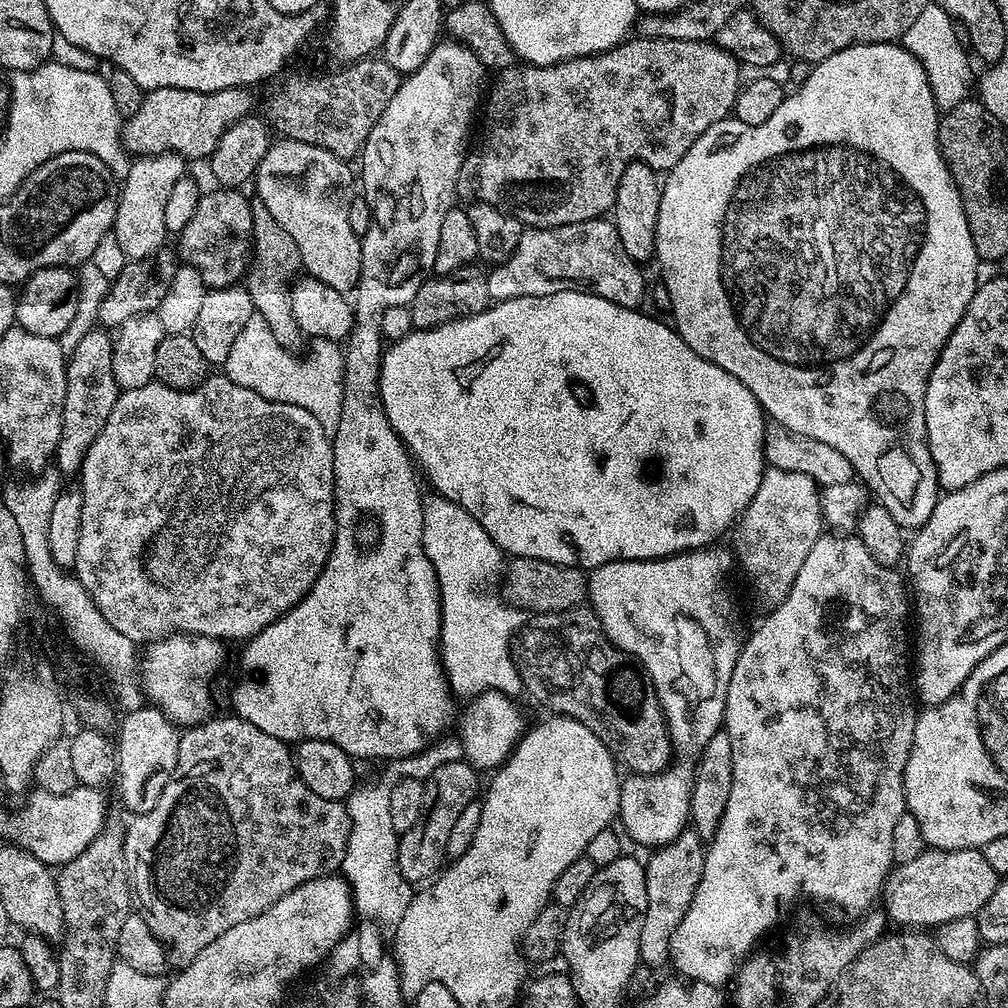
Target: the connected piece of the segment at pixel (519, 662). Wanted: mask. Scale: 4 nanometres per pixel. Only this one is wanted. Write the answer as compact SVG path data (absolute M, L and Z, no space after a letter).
M591 607L542 612L525 619L523 626L512 637L512 661L516 663L525 693L528 691L538 703L545 704L549 713L569 716L582 722L586 730L590 730L608 746L613 757L623 767L625 764L629 768L629 773L637 776L657 776L668 767L674 749L672 740L668 737L668 725L656 688L646 678L640 665L608 639L607 634L600 629L600 619Z

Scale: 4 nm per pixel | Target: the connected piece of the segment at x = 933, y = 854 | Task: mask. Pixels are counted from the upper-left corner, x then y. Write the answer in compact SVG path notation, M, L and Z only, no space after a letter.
M928 848L914 862L896 864L889 872L882 889L882 908L891 923L900 924L896 926L932 930L954 918L976 916L994 894L997 883L996 871L981 849Z

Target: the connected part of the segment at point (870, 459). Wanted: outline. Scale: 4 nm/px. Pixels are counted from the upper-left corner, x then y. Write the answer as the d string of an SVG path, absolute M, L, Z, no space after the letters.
M889 42L887 44L855 44L838 54L830 54L830 58L813 63L811 68L812 73L805 78L804 85L793 96L792 93L785 95L782 106L778 106L778 110L774 110L774 114L770 114L770 118L766 118L766 122L762 122L762 126L746 126L746 122L735 118L714 122L710 126L710 130L702 133L690 146L690 150L686 150L684 157L663 177L660 205L658 206L654 260L655 263L661 264L660 272L664 275L661 276L662 282L666 286L666 290L670 290L670 315L673 316L671 319L674 321L676 333L683 338L686 346L690 346L690 350L694 350L694 354L722 366L722 370L726 370L730 374L734 374L734 378L738 378L738 382L742 382L742 386L746 386L746 390L750 390L750 394L754 394L754 398L758 398L760 407L775 423L786 426L786 430L797 432L806 438L818 438L818 442L826 442L826 446L834 446L834 450L839 450L845 458L850 458L850 466L858 477L859 483L867 491L869 488L876 495L873 497L882 507L890 510L890 518L894 518L894 522L898 522L900 527L905 530L918 530L928 521L937 500L942 495L940 480L936 477L934 458L930 454L928 435L926 434L926 406L924 405L926 382L930 378L932 368L936 365L936 359L940 357L940 351L946 346L950 334L958 326L966 306L970 306L970 298L974 298L978 287L976 271L982 267L982 261L976 254L974 238L970 234L970 226L966 222L960 191L956 188L956 183L952 181L950 170L940 153L938 130L940 129L941 113L937 109L936 99L930 90L926 70L922 70L922 62L918 62L918 58L914 58L914 54L910 54L904 48L903 43Z

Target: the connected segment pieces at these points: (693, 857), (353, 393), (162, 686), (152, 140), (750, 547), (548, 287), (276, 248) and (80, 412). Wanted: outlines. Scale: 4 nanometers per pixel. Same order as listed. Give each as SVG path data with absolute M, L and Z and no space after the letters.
M686 830L674 838L674 842L655 849L644 864L646 874L646 914L640 931L640 959L646 965L669 963L672 955L674 930L678 922L686 918L690 902L694 902L694 890L702 882L706 842L693 830Z
M451 38L438 42L417 72L409 72L401 79L394 98L390 98L390 106L382 110L382 118L378 118L378 122L370 130L364 143L364 151L358 157L358 164L361 164L360 172L358 168L358 180L359 183L360 180L364 183L362 189L364 199L372 205L372 225L360 242L360 282L354 289L354 323L352 333L342 348L344 354L342 414L338 418L338 426L330 436L336 479L336 540L332 544L322 574L318 574L314 586L310 586L307 594L285 616L278 617L275 622L263 628L241 647L244 649L240 652L240 677L237 678L236 689L232 692L232 704L236 707L233 708L235 715L258 726L258 730L266 730L266 734L285 742L301 740L334 742L347 756L357 761L391 762L402 760L406 756L415 756L447 733L444 731L447 730L448 723L456 712L457 701L454 699L452 689L448 687L444 666L440 662L440 583L430 558L424 553L424 502L422 491L420 492L419 486L416 485L417 469L394 426L390 426L380 397L380 362L386 351L386 341L380 332L380 323L386 310L394 306L411 305L414 294L418 294L418 290L432 272L434 254L438 254L438 230L442 230L442 218L446 218L446 214L453 208L457 199L456 183L466 155L464 139L467 138L468 127L472 124L472 111L475 110L476 103L478 108L482 100L480 83L484 80L484 74L486 67L467 45Z
M173 632L145 647L138 664L140 691L153 708L159 708L177 726L195 726L212 708L212 679L224 660L225 645L209 636Z
M154 88L145 95L138 114L122 124L124 149L137 157L156 156L160 152L177 152L189 161L211 157L218 138L234 122L253 111L248 88L227 88L217 92L195 92L181 88Z
M765 467L758 494L754 494L750 506L735 525L735 563L752 583L757 598L767 606L781 604L786 594L790 594L790 586L794 586L806 554L810 554L810 546L822 535L825 522L820 514L821 491L814 478L806 474Z
M597 218L583 220L573 224L563 224L553 228L525 227L523 234L518 238L518 246L514 246L514 254L506 258L506 262L487 269L490 298L493 302L509 300L510 298L530 298L531 296L545 296L558 294L566 290L575 292L589 292L598 298L606 298L618 306L639 309L646 300L646 284L640 273L641 265L622 246L622 238L618 238L618 230L611 219Z
M260 199L252 200L252 258L246 273L246 287L256 307L255 315L261 316L270 326L270 334L283 348L296 354L301 350L302 333L292 313L292 285L301 275L302 265L298 246L294 246L294 238L282 230L282 226L266 210Z
M93 328L67 357L62 433L54 457L55 469L63 477L79 475L82 462L94 439L102 432L102 427L105 426L120 393L113 372L113 339L107 334L109 333L105 329Z

